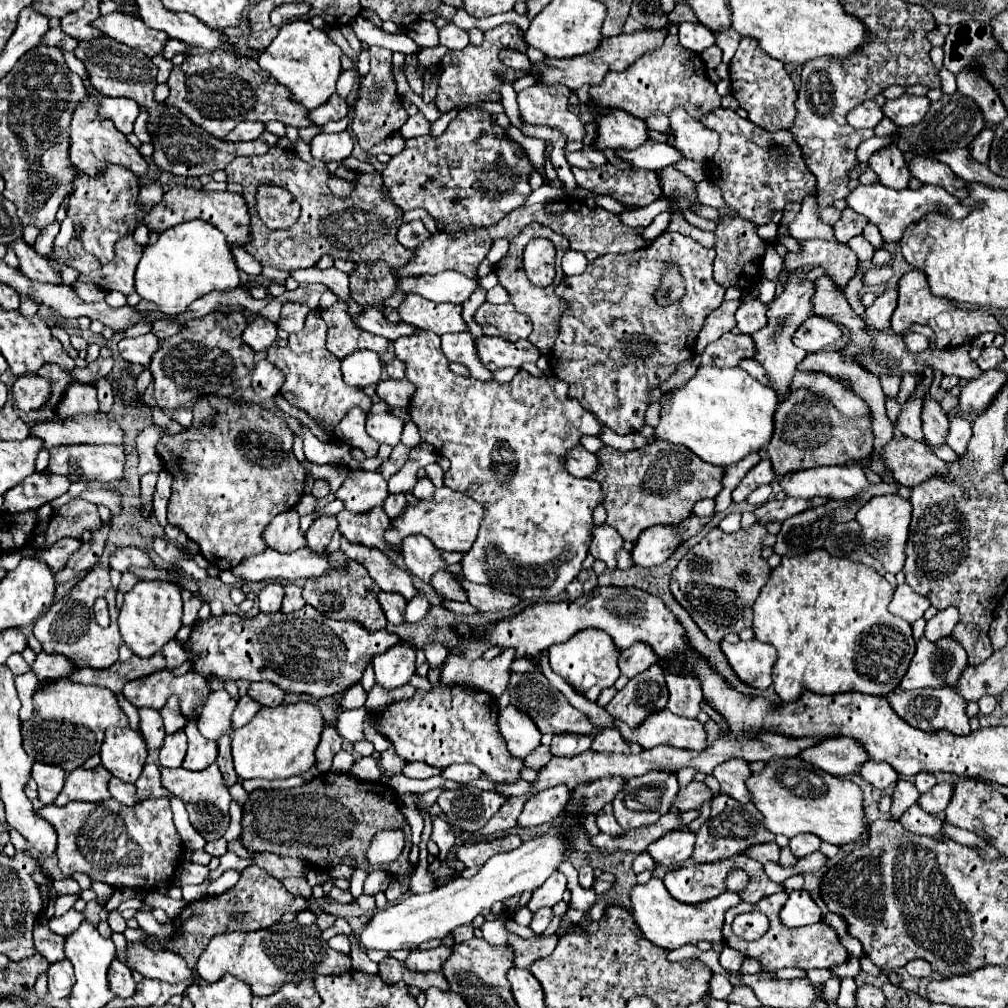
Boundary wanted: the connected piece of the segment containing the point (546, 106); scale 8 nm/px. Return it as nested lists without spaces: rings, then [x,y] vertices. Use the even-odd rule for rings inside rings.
[[[532,85],[518,93],[520,115],[526,123],[556,127],[568,141],[578,141],[584,137],[584,125],[568,109],[568,97],[570,89],[564,85]]]

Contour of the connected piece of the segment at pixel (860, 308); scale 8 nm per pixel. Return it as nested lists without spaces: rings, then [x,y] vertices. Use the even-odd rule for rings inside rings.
[[[858,269],[856,271],[856,275],[854,275],[854,279],[848,283],[848,287],[846,287],[846,297],[848,297],[848,303],[852,305],[852,309],[858,313],[858,315],[862,315],[865,312],[866,307],[860,303],[860,299],[858,299],[858,293],[860,293],[860,289],[864,287],[864,283],[862,283],[862,277],[864,277],[864,273]]]

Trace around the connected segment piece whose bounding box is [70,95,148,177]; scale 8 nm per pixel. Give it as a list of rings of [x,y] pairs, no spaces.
[[[88,95],[84,99],[84,103],[74,111],[72,125],[70,125],[70,137],[72,137],[70,159],[72,159],[74,167],[88,177],[96,177],[96,175],[104,173],[108,163],[112,163],[112,165],[124,165],[126,169],[136,173],[136,177],[144,177],[148,173],[146,159],[140,155],[140,151],[136,147],[132,147],[126,141],[126,135],[120,133],[112,125],[112,121],[98,117],[98,101],[100,101],[100,95]]]

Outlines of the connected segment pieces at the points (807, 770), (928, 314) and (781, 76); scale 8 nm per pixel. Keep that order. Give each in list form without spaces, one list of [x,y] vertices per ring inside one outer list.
[[[798,757],[768,761],[760,773],[748,777],[748,793],[752,793],[752,803],[764,815],[764,827],[774,835],[786,835],[790,839],[798,833],[814,833],[826,843],[844,845],[858,841],[866,831],[862,789],[856,783],[844,777],[832,777]]]
[[[918,269],[908,271],[898,285],[898,307],[894,311],[894,317],[890,321],[890,329],[894,333],[904,333],[906,329],[910,329],[912,323],[922,323],[926,327],[930,327],[936,335],[936,347],[938,349],[946,349],[946,347],[958,347],[964,343],[972,343],[980,333],[986,331],[996,331],[996,333],[1004,333],[1002,325],[990,315],[988,309],[980,307],[980,309],[968,309],[968,307],[960,307],[954,305],[948,299],[942,297],[934,297],[930,293],[930,285],[924,277],[924,273],[920,273]]]
[[[742,37],[736,55],[730,61],[730,81],[732,81],[732,95],[736,97],[736,101],[740,103],[740,107],[744,107],[748,111],[748,119],[774,133],[780,129],[790,129],[792,121],[796,117],[796,87],[794,81],[790,79],[790,75],[786,73],[784,65],[772,57],[768,57],[768,53],[764,53],[760,49],[760,45],[756,45],[756,41],[752,41],[752,37]]]

